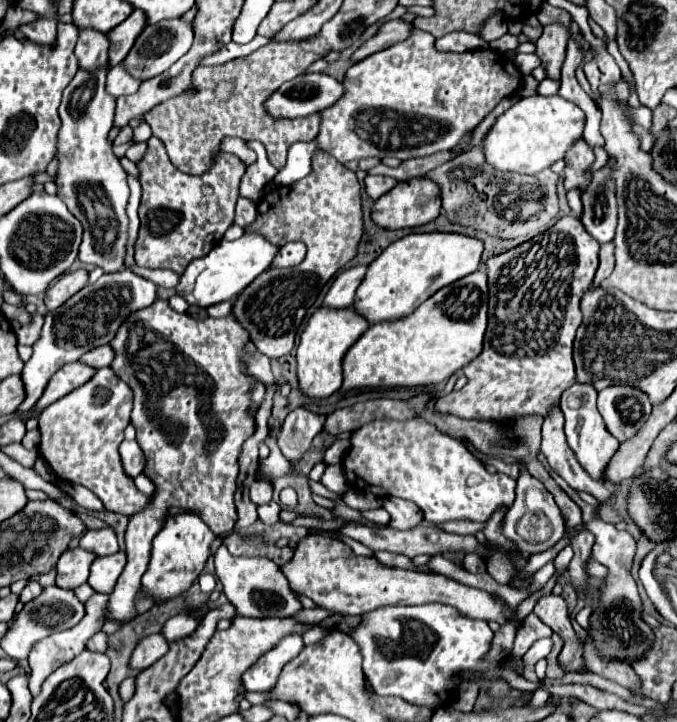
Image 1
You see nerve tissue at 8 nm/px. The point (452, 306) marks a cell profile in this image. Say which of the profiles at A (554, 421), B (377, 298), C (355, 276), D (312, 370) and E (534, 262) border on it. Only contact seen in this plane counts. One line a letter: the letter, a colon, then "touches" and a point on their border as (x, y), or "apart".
A: apart
B: touches (425, 299)
C: apart
D: touches (344, 356)
E: touches (487, 320)

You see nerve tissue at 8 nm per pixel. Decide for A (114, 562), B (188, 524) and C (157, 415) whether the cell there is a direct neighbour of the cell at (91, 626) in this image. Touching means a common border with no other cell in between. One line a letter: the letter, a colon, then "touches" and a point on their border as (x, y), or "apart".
A: touches (102, 592)
B: apart
C: touches (106, 607)

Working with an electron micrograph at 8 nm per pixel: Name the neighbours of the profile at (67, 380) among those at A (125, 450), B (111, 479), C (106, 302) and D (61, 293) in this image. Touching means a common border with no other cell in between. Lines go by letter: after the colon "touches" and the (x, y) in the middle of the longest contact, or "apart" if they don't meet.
A: apart
B: touches (63, 397)
C: touches (47, 383)
D: apart

